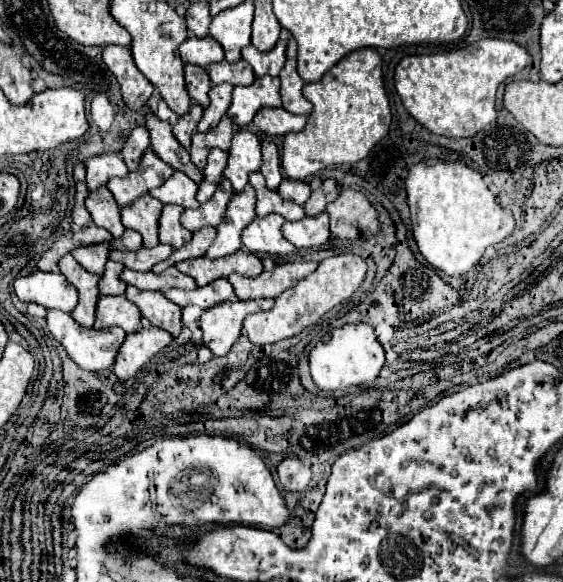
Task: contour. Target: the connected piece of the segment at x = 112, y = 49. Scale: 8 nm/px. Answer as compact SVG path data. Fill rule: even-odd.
M106 46L102 50L102 60L108 66L108 70L116 76L124 104L130 110L140 110L150 94L154 92L154 86L150 80L136 68L130 48L128 46Z

